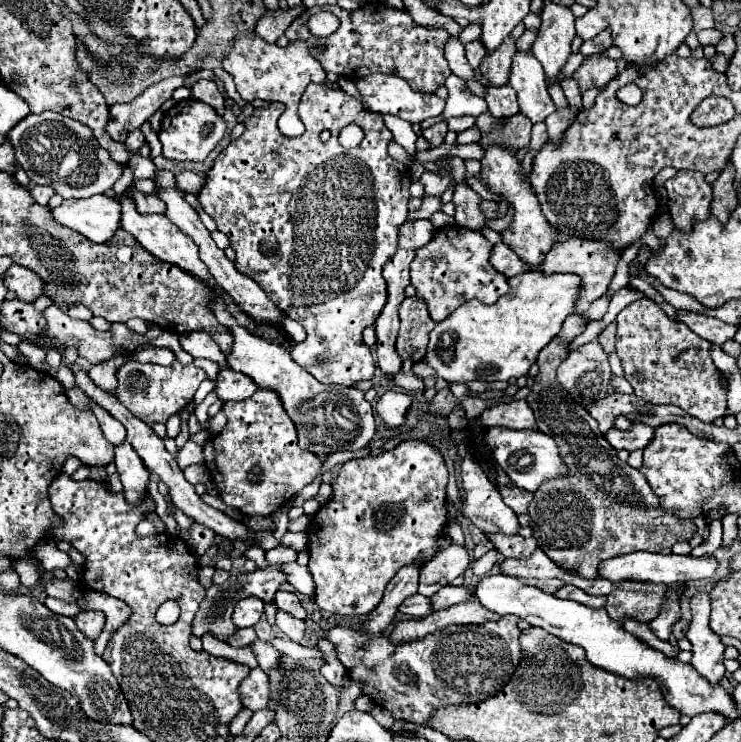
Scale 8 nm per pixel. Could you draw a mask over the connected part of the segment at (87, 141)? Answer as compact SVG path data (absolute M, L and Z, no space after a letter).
M44 111L40 115L28 113L18 127L6 139L14 147L14 155L22 169L26 171L32 185L54 185L56 193L64 199L92 197L96 193L106 193L112 189L116 179L122 175L122 165L110 159L108 151L98 147L90 127L68 119L54 111Z

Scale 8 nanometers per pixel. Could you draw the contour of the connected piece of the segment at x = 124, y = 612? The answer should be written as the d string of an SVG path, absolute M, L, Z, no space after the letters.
M86 591L84 595L80 595L80 601L82 601L82 605L88 605L90 609L102 611L102 613L106 615L104 631L102 631L102 635L94 641L96 655L102 655L108 639L112 637L112 633L130 617L130 609L126 607L124 601L114 599L114 597L110 597L110 595L104 595L104 593L96 593L96 591Z

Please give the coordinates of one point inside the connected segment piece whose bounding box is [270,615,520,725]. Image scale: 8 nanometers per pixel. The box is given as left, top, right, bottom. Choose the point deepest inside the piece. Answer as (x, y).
(461, 664)

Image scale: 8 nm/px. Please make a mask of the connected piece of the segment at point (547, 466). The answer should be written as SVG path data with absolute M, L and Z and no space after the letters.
M488 427L484 431L484 441L488 443L488 449L492 451L494 461L502 467L502 471L520 489L536 491L542 481L566 475L566 465L562 463L562 459L558 455L556 443L548 435L544 435L536 429L514 431L514 429L506 429L506 427Z

